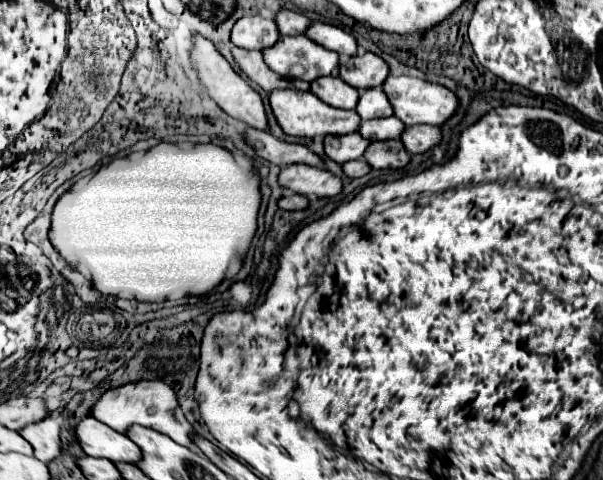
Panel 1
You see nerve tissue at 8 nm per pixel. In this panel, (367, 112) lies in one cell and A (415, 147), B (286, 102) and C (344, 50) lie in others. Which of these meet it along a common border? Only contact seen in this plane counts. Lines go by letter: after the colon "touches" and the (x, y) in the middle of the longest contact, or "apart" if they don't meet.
A: apart
B: touches (357, 114)
C: apart

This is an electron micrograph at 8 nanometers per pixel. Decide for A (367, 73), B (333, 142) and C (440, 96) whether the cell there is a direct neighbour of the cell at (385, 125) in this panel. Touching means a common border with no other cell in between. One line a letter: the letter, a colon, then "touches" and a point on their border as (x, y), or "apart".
A: apart
B: touches (362, 136)
C: touches (399, 119)

